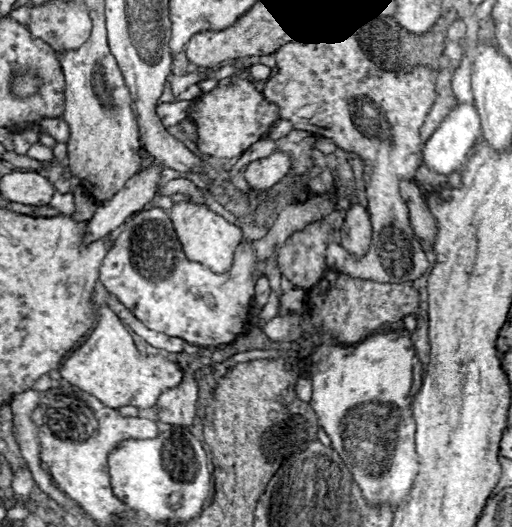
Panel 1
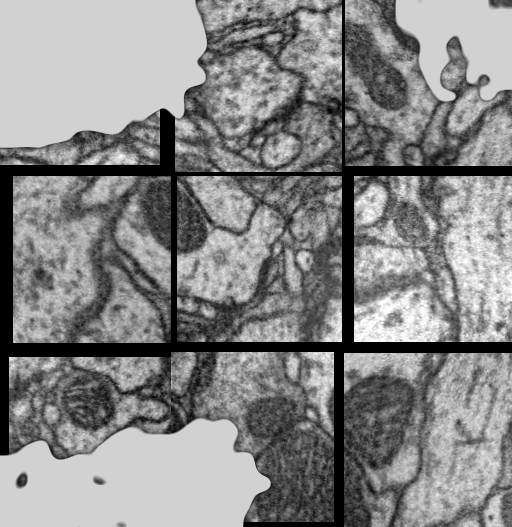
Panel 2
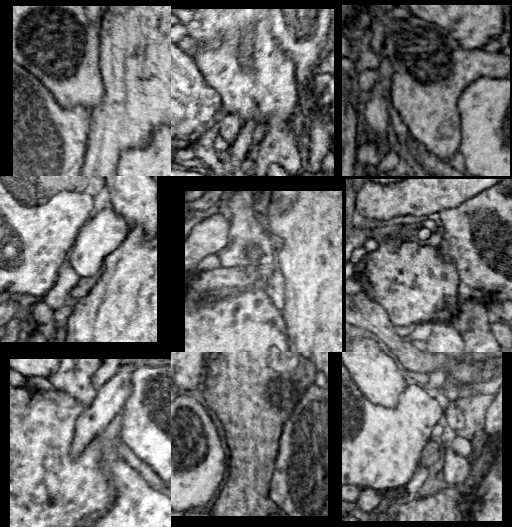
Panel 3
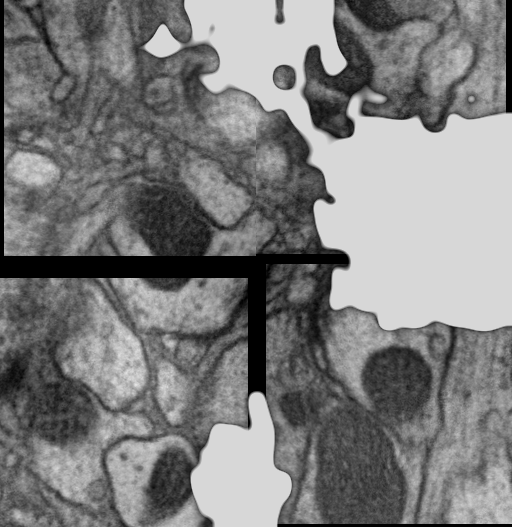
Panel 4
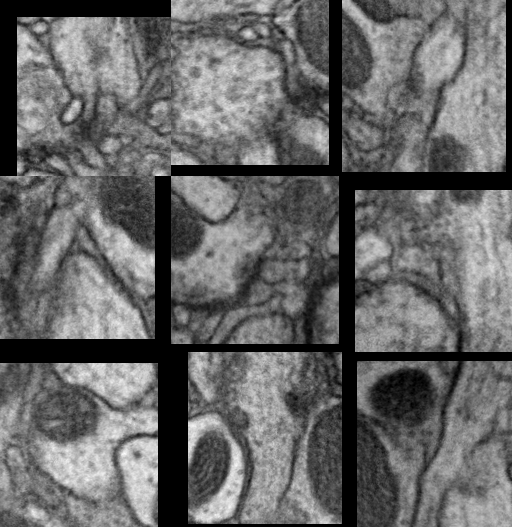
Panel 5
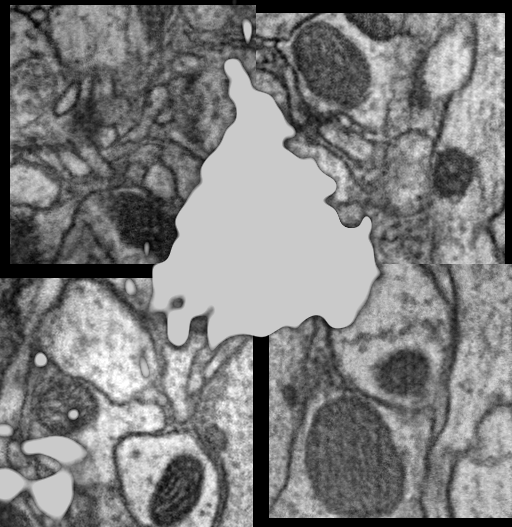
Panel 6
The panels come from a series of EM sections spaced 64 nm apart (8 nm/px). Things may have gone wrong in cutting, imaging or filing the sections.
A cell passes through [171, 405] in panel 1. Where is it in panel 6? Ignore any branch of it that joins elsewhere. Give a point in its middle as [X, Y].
[177, 361]

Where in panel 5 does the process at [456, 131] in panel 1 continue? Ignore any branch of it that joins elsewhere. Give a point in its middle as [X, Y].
[442, 52]

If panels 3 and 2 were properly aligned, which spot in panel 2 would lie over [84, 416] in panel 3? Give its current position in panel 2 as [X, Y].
[71, 196]

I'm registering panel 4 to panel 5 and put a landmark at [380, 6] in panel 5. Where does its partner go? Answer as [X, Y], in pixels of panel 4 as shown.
[381, 12]

